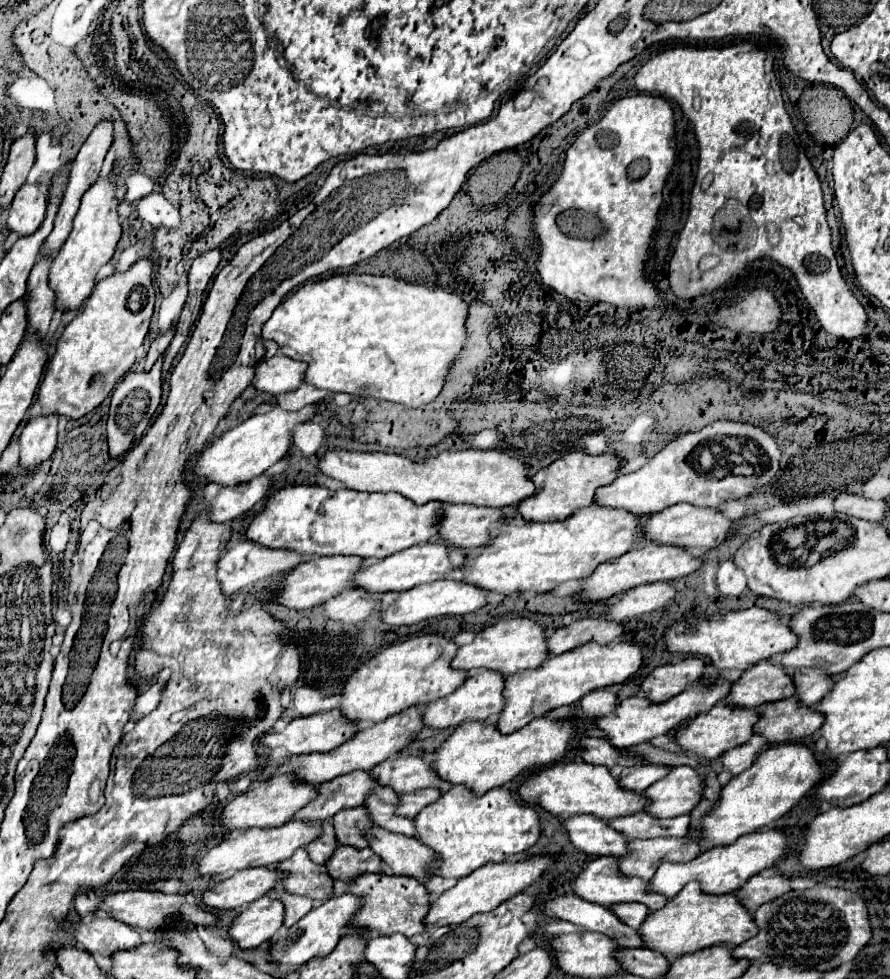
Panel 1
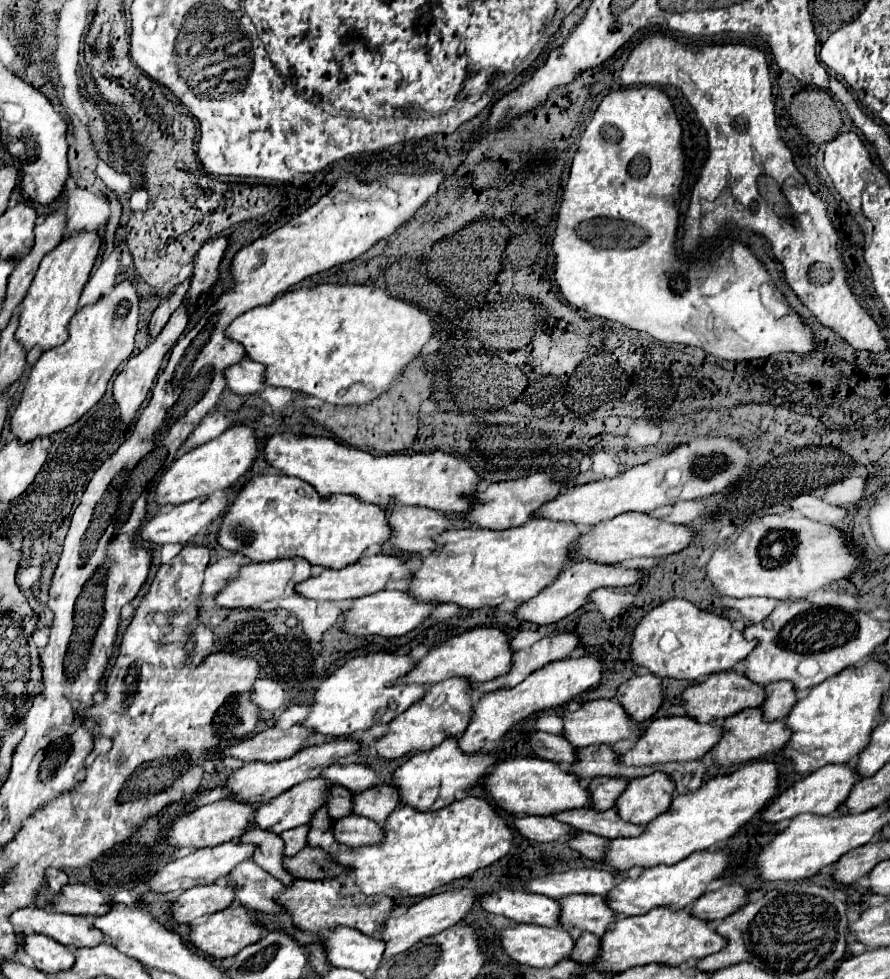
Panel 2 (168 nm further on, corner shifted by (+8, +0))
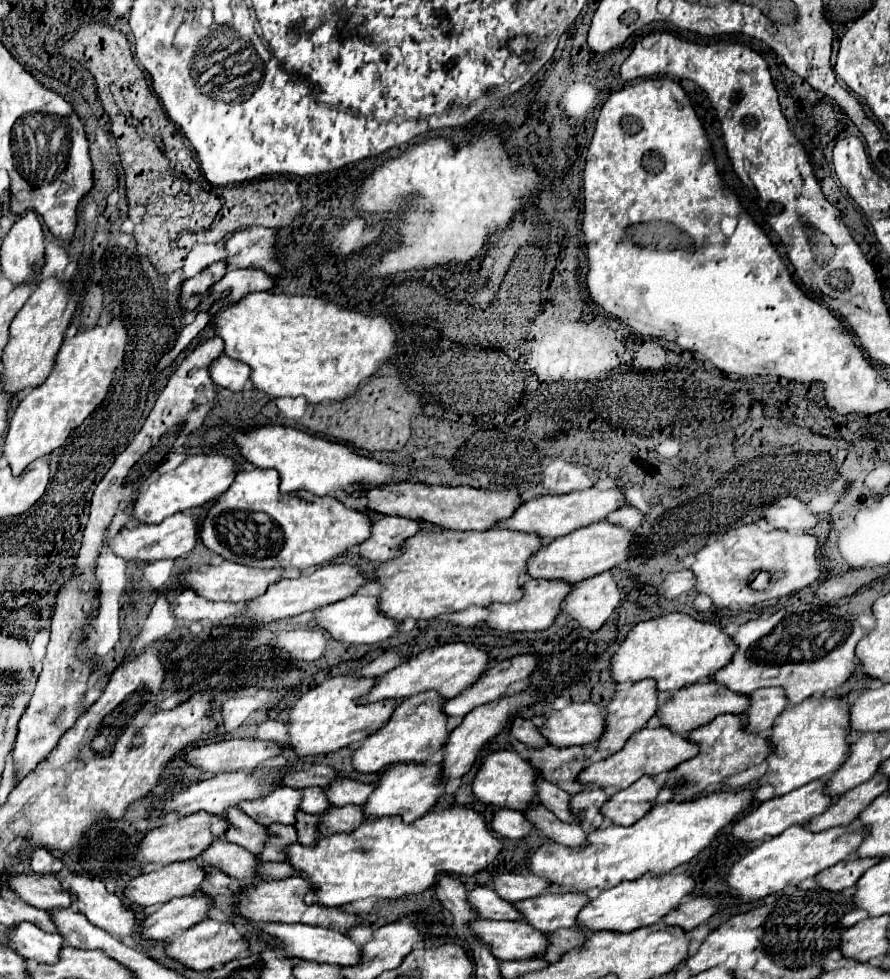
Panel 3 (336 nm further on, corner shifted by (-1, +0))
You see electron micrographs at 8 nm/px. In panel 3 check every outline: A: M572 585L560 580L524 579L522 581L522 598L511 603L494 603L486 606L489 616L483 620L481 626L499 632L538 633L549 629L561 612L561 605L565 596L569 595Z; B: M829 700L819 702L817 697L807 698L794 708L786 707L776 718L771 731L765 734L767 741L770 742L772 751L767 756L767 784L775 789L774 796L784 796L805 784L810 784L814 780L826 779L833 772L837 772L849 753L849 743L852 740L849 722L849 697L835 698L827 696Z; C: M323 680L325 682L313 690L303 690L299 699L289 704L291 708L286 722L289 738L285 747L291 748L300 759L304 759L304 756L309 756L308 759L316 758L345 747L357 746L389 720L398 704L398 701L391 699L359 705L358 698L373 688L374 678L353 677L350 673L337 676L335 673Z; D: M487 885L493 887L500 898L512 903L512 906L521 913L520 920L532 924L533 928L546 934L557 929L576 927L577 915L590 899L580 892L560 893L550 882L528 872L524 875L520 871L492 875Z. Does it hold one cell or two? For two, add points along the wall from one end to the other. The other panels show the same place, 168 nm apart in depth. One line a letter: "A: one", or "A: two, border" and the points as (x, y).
A: one
B: one
C: one
D: two, border (555, 890), (544, 891), (512, 903)

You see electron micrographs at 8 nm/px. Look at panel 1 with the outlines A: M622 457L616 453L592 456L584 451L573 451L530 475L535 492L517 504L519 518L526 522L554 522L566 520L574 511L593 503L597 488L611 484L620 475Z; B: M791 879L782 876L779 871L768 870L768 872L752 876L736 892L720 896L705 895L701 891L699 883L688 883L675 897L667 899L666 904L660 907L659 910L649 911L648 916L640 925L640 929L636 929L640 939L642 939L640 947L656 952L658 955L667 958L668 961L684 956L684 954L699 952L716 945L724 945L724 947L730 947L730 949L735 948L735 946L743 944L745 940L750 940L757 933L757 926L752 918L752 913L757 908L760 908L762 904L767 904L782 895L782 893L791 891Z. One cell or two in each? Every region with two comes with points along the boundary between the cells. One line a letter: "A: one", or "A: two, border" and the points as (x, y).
A: one
B: two, border (732, 894), (740, 904), (751, 913)

